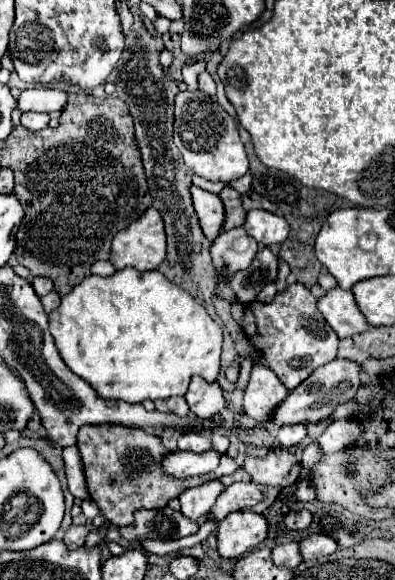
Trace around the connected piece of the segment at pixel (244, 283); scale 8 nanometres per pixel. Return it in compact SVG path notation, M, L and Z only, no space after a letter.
M264 247L256 253L248 269L234 273L228 279L228 285L236 293L236 299L246 305L256 299L256 295L262 291L266 283L276 281L276 273L278 273L278 257L268 247Z

